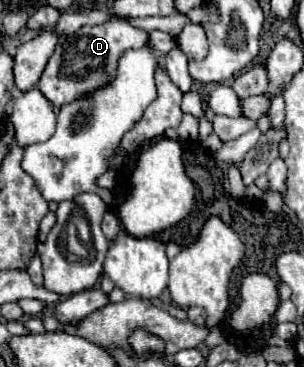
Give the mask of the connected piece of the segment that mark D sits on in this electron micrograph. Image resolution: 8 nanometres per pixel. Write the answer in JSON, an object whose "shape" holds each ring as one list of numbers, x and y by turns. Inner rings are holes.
{"shape":[[117,16,99,26,81,26,73,36,59,38,59,44,45,66,37,88,55,108,61,108,111,84,117,76,119,58,123,56,123,52,143,46,151,46,149,32,135,28,127,18]]}

